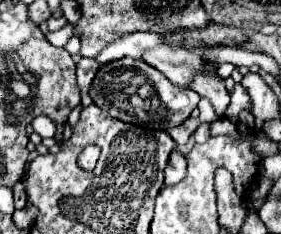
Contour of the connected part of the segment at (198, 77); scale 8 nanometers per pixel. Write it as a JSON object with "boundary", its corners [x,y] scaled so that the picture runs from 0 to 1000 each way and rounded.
{"boundary":[[[715,291],[715,299],[687,325],[673,376],[694,385],[708,410],[744,419],[772,487],[786,487],[786,496],[801,487],[801,462],[815,453],[815,393],[801,385],[801,350],[794,350],[772,316],[737,308],[730,291]]]}

